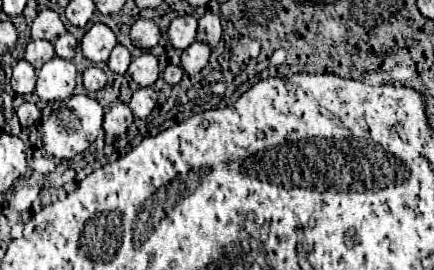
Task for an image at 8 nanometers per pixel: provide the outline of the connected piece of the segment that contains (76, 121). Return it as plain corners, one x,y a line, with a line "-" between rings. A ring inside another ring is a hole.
86,94
72,96
64,100
46,122
42,122
42,144
48,154
56,158
74,158
76,154
84,152
102,132
102,118
104,108
96,98
90,98

